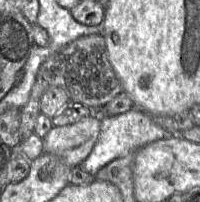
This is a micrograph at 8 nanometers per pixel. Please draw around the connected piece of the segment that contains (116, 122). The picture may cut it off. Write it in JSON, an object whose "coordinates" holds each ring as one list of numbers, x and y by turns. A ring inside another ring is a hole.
{"coordinates":[[137,107,115,116,103,115,101,116,101,128,98,140,91,153,79,166,84,171,95,176,102,167,113,160,124,157,150,142,163,139,170,135,174,134,168,133,149,114]]}

